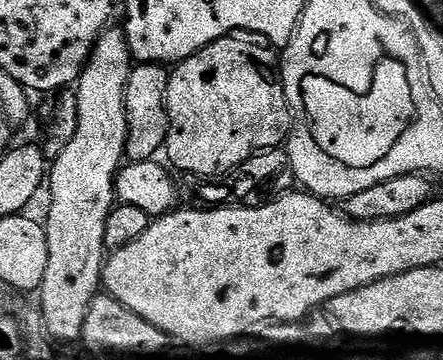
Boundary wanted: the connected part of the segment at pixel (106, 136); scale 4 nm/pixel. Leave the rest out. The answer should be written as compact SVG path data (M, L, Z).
M110 26L93 44L93 52L75 85L75 134L47 172L49 213L43 216L47 234L47 272L43 274L39 289L39 311L44 331L54 341L81 340L87 306L103 284L107 214L115 203L117 174L126 159L125 87L130 71L131 57L125 29Z

